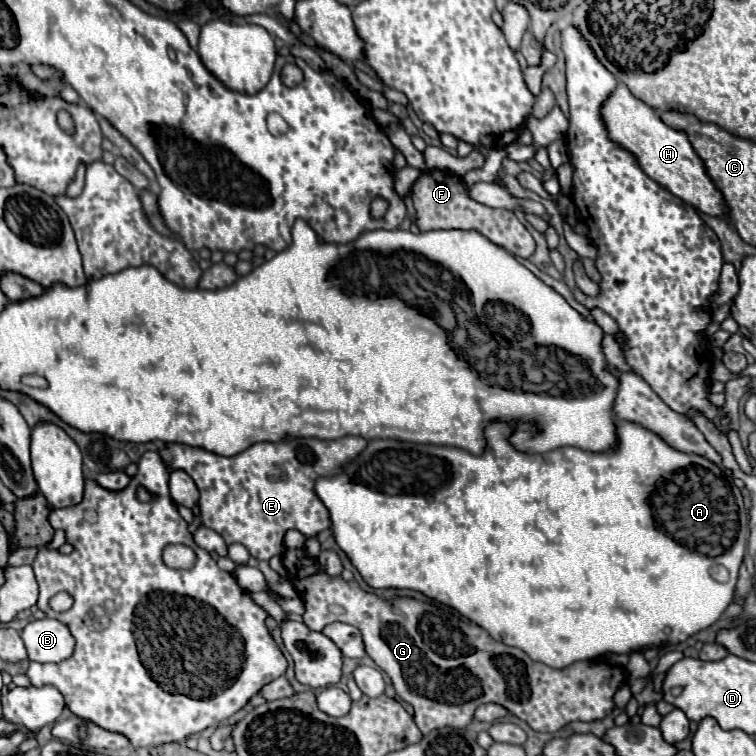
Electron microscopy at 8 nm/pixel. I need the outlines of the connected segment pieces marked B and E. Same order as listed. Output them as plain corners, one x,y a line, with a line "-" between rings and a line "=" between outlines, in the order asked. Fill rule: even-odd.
53,618
33,620
21,634
29,658
35,662
61,662
73,656
75,638
69,628
=
345,436
339,440
319,440
319,438
285,438
281,442
261,442
253,444
251,448
243,450
237,456
225,458
203,448
191,448
185,444
165,444
159,448
159,454
169,472
183,470
187,472
199,488
199,510
201,522
205,528
213,528
217,534
223,536
225,544
243,544
249,554
257,560
271,560
273,556
283,556
283,536
289,530
299,530
305,538
317,536
321,530
329,528
329,512
323,502
315,496
313,484
319,476
333,476
341,464
353,460
363,448
367,446
365,438
359,436
-
275,466
283,466
287,480
271,482
269,476
275,472

